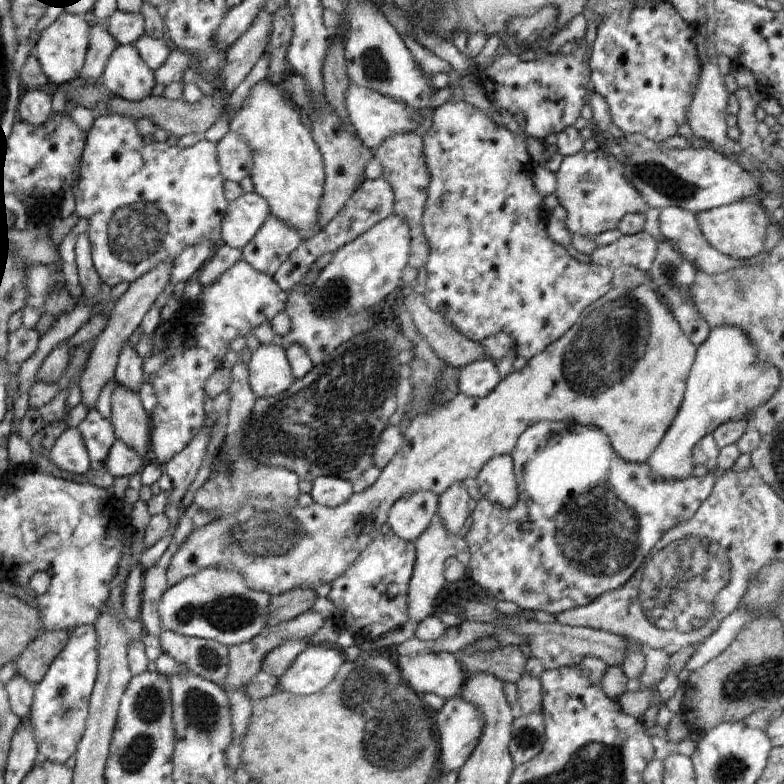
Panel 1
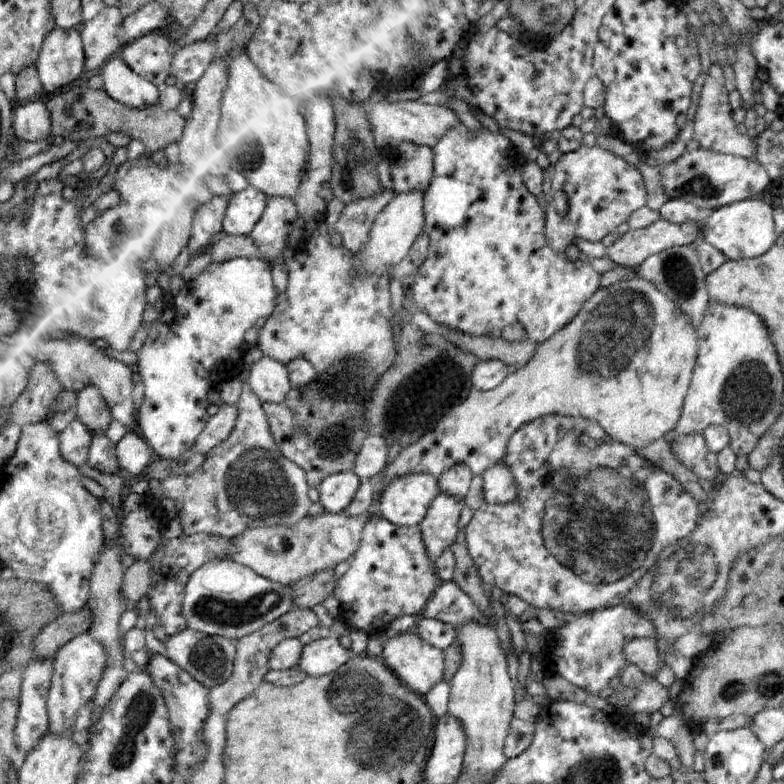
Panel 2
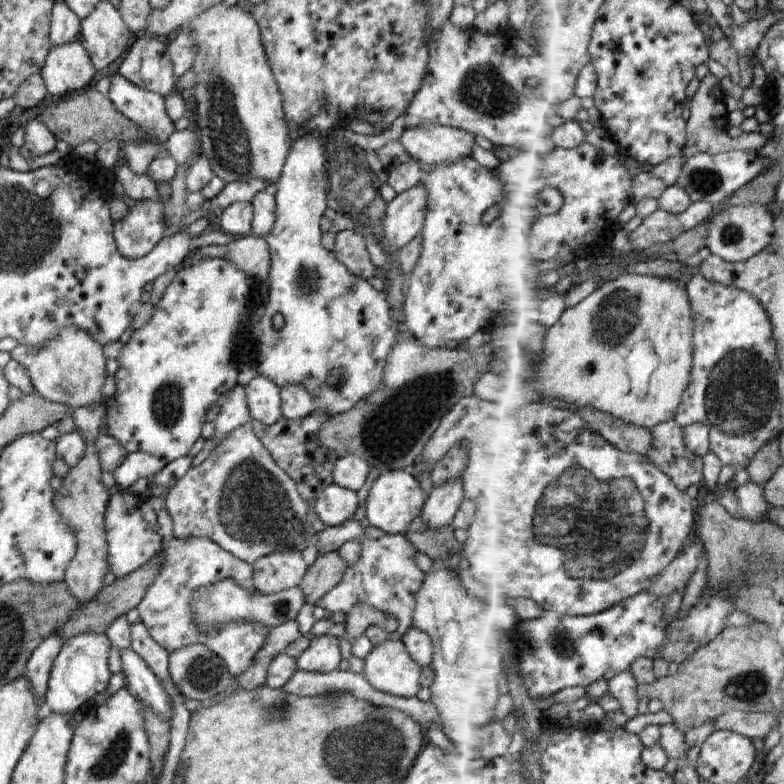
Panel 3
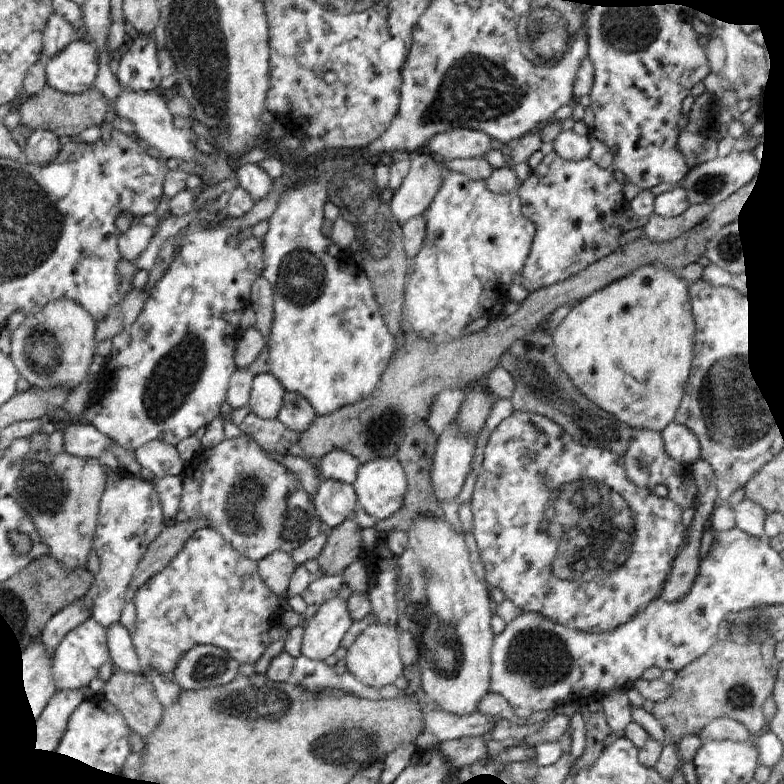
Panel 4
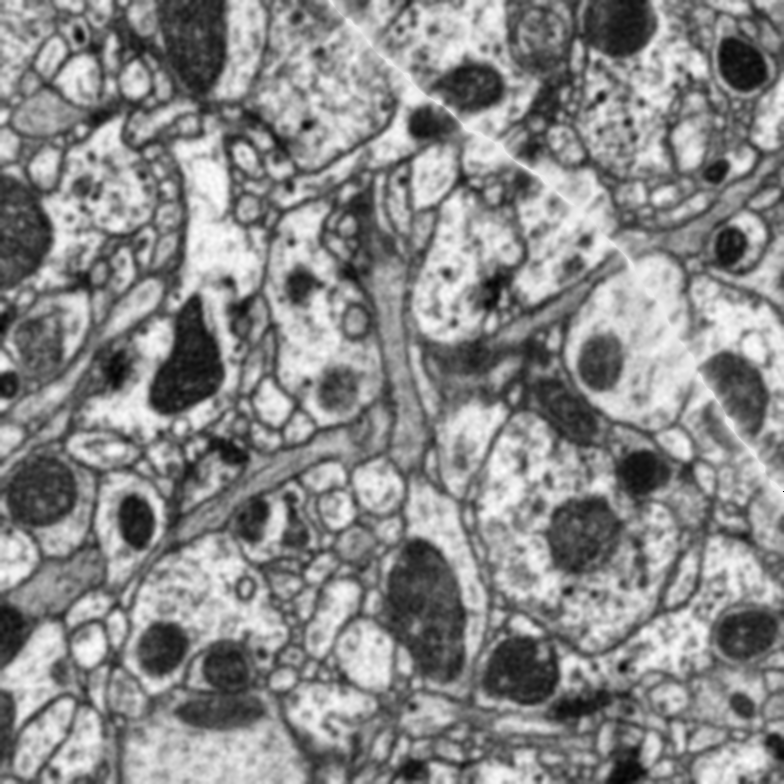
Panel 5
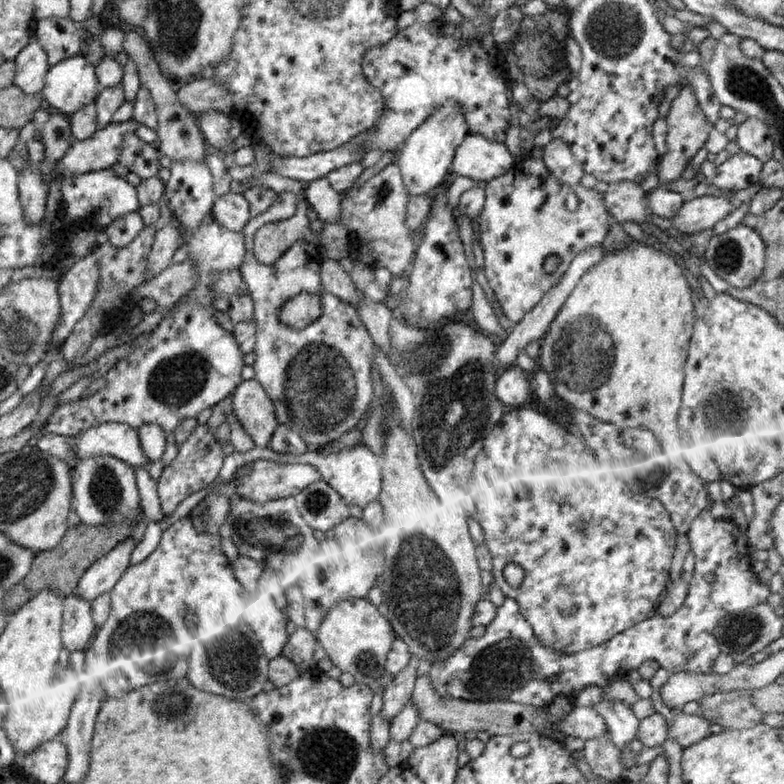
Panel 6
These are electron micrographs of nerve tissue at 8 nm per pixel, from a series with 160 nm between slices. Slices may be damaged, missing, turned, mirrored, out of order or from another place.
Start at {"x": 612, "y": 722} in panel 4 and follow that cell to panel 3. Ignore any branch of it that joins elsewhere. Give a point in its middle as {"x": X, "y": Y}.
{"x": 624, "y": 688}

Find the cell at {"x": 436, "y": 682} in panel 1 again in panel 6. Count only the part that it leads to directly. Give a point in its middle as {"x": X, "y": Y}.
{"x": 356, "y": 636}

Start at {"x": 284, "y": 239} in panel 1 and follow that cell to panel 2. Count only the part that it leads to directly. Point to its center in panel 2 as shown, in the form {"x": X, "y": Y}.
{"x": 270, "y": 235}

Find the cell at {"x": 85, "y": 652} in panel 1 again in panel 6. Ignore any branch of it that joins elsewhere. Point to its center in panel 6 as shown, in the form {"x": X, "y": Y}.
{"x": 78, "y": 628}

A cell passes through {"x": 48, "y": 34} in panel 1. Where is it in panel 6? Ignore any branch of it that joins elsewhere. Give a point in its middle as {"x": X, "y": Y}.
{"x": 70, "y": 86}

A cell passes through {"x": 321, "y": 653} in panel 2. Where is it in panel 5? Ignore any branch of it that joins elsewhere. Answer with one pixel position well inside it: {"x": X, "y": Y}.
{"x": 341, "y": 599}

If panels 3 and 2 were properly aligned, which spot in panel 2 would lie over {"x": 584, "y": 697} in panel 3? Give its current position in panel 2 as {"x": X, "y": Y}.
{"x": 587, "y": 701}

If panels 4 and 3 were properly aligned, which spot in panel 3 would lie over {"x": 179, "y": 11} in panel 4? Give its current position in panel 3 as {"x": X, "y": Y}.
{"x": 178, "y": 19}

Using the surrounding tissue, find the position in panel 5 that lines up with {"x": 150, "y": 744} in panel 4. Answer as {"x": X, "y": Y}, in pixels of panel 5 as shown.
{"x": 155, "y": 749}

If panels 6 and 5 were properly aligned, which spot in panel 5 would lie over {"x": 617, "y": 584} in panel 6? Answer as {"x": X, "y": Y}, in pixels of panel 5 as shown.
{"x": 614, "y": 592}

